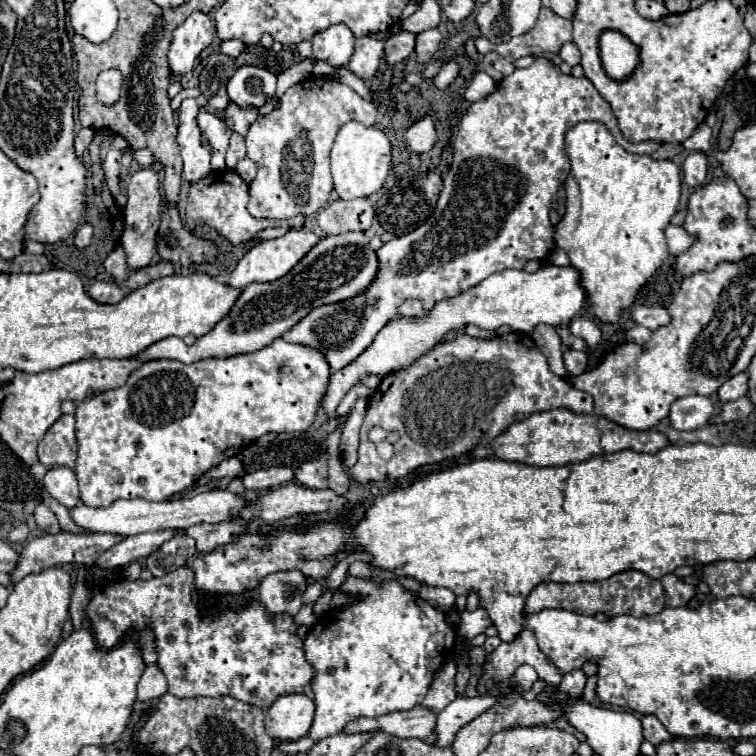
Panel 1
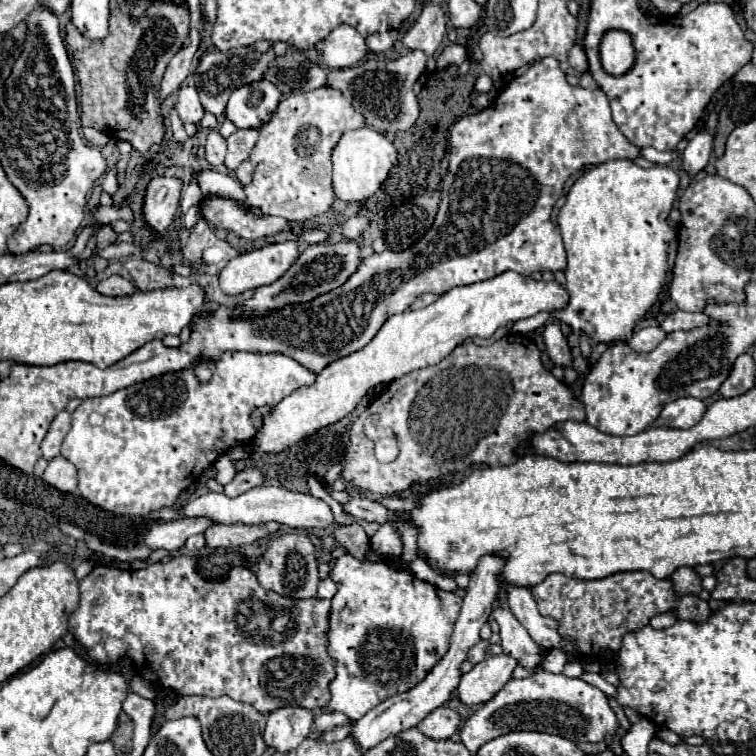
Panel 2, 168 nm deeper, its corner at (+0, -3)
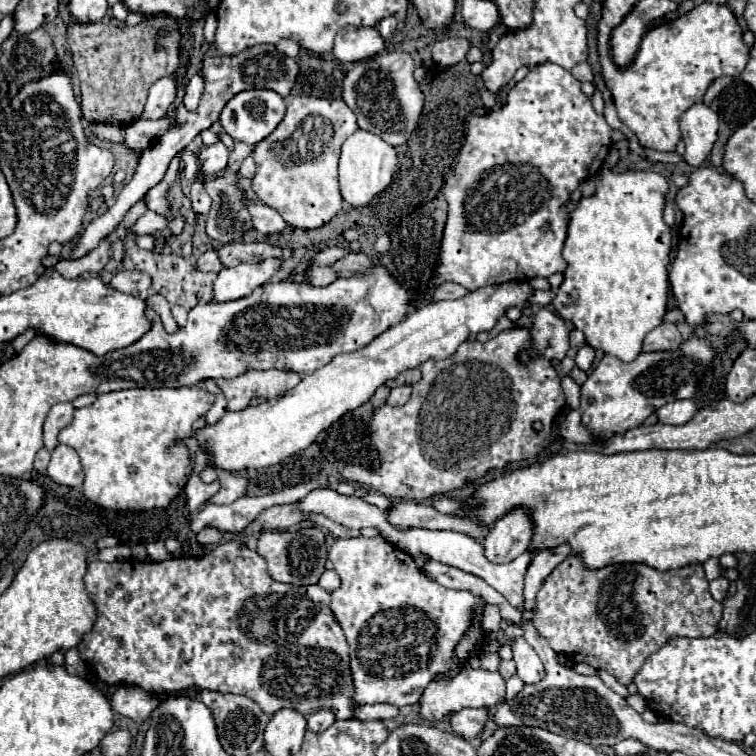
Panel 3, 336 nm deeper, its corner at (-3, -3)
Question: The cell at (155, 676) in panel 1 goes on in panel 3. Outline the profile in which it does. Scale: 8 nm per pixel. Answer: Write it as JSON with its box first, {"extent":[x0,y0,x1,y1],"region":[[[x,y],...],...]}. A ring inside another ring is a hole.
{"extent":[111,685,159,723],"region":[[[123,685],[111,695],[113,711],[131,717],[137,723],[145,721],[151,715],[153,707],[157,707],[157,703],[159,701],[153,693],[147,693],[141,687],[133,687],[133,685]]]}

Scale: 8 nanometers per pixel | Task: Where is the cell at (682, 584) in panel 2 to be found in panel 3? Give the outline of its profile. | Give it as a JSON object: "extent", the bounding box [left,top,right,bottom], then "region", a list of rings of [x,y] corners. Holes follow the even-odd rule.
{"extent":[703,557,723,581],"region":[[[715,557],[707,559],[703,567],[705,567],[705,573],[707,573],[707,579],[709,579],[709,581],[721,577],[721,573],[723,573],[723,569],[721,569],[721,565],[719,565],[719,559],[715,559]]]}

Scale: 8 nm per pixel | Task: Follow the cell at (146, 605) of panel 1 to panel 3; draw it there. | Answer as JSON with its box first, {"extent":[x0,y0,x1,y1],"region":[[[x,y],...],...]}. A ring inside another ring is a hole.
{"extent":[79,541,353,719],"region":[[[225,541],[219,547],[215,547],[211,553],[207,553],[201,559],[193,557],[173,557],[167,561],[113,561],[113,563],[103,563],[103,561],[91,561],[87,575],[85,575],[85,585],[87,591],[91,593],[95,607],[97,607],[97,619],[95,625],[89,633],[83,635],[79,643],[79,655],[81,659],[97,673],[97,677],[109,685],[117,683],[129,683],[137,685],[149,693],[161,695],[161,693],[179,693],[189,687],[199,687],[199,689],[213,689],[221,693],[235,693],[235,695],[247,695],[259,707],[271,717],[283,707],[289,707],[293,711],[299,711],[301,715],[311,715],[319,709],[329,709],[337,719],[353,719],[353,677],[349,669],[349,645],[343,635],[343,629],[339,621],[335,619],[333,611],[329,609],[331,595],[321,589],[319,585],[289,585],[289,583],[279,583],[275,581],[273,589],[273,579],[267,573],[267,563],[265,559],[249,549],[241,541]]]}

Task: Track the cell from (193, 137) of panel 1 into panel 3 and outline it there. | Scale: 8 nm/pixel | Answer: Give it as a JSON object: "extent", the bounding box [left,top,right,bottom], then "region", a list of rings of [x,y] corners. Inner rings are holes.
{"extent":[183,73,203,111],"region":[[[197,73],[191,77],[187,89],[185,89],[185,97],[183,97],[183,103],[189,111],[195,111],[197,105],[199,105],[199,99],[201,99],[201,93],[203,93],[203,77]]]}

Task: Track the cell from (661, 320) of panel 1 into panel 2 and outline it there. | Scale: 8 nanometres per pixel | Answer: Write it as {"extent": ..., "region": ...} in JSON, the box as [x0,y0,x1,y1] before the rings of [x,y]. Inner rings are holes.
{"extent":[660,311,708,333],"region":[[[674,311],[664,317],[660,323],[660,329],[666,333],[678,331],[678,329],[694,329],[700,327],[702,323],[708,323],[708,317],[702,313],[688,313],[688,311]]]}

